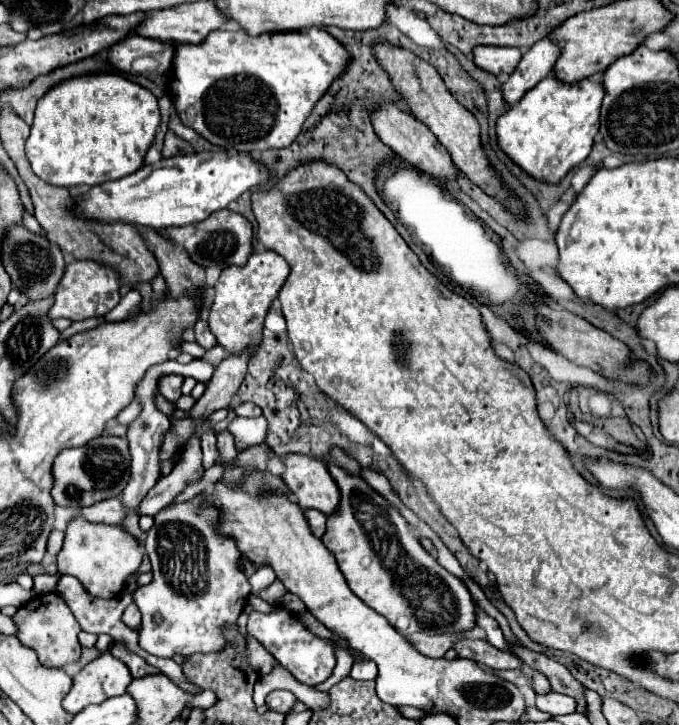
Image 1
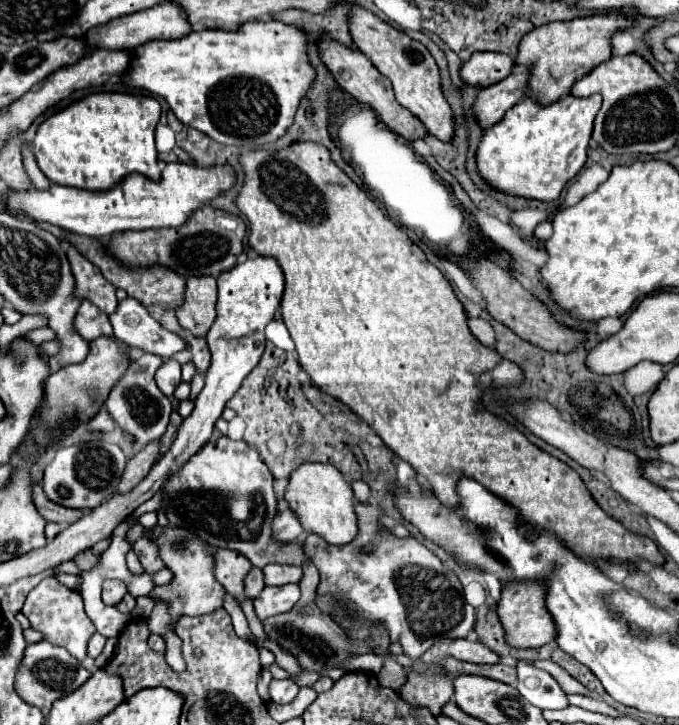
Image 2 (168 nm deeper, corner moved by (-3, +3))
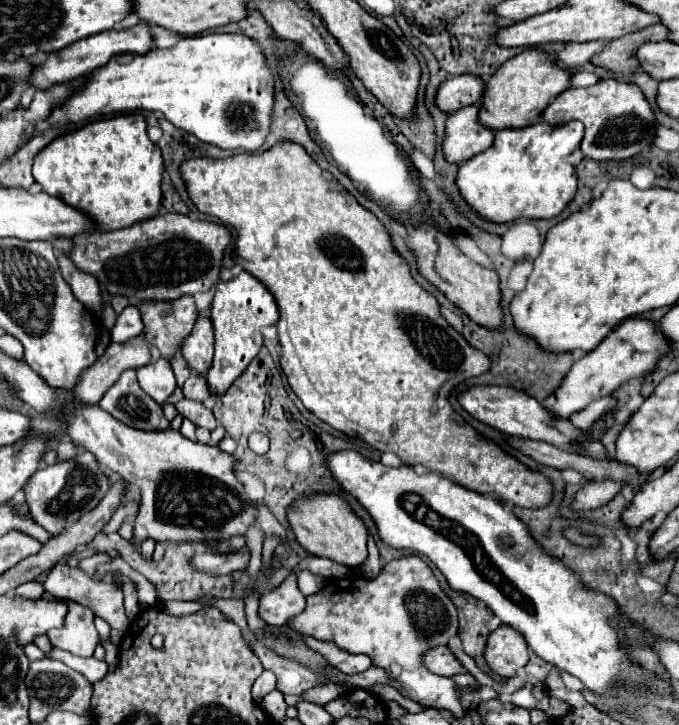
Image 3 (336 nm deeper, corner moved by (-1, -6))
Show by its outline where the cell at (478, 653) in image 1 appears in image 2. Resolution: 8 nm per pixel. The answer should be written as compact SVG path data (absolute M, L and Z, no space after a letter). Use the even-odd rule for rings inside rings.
M442 638L442 642L436 642L434 646L430 646L430 650L422 656L422 660L436 662L448 656L456 660L464 660L464 662L474 662L474 664L498 664L500 662L500 656L496 656L490 648L486 648L478 640L468 640L468 638L460 638L460 640Z

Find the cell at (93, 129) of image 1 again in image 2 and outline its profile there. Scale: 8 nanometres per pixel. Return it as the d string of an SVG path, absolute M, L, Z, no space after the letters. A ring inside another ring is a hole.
M120 92L90 94L46 118L36 132L32 152L46 178L62 186L102 192L134 172L150 180L160 180L158 152L154 146L158 120L160 104L152 96Z

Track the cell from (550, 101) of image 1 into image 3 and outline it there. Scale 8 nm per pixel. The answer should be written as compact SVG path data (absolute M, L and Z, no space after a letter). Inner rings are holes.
M574 119L564 125L538 121L522 129L500 129L486 151L460 165L456 185L474 209L494 223L506 223L522 217L556 217L576 195L576 167L568 161L568 157L580 147L582 139L584 125Z

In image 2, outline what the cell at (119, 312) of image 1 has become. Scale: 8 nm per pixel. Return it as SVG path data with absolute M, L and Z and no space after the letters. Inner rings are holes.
M126 298L118 304L116 312L110 316L116 340L130 348L138 348L160 358L172 358L176 352L184 350L184 340L156 322L148 310L134 298Z

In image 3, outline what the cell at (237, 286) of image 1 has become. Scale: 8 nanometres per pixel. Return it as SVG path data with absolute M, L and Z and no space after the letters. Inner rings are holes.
M242 271L238 277L230 281L216 283L210 313L216 335L216 349L214 361L206 377L210 391L216 397L222 397L262 349L262 327L274 325L278 321L278 305L262 281L258 281L248 271Z

